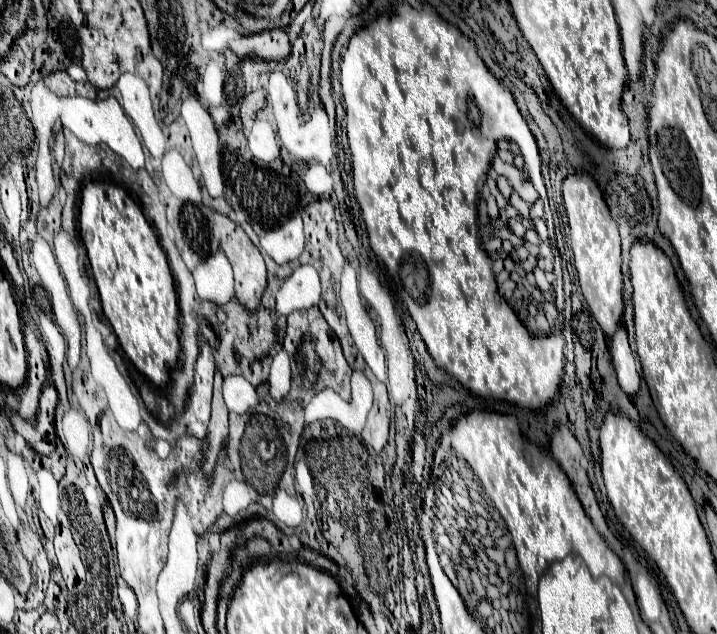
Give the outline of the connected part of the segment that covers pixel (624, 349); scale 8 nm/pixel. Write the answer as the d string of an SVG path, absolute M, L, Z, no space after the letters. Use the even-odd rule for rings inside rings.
M622 325L610 339L610 355L612 355L612 363L616 367L618 383L620 383L622 391L628 397L634 397L636 391L640 389L640 373L638 373L638 361L628 345L628 333Z

